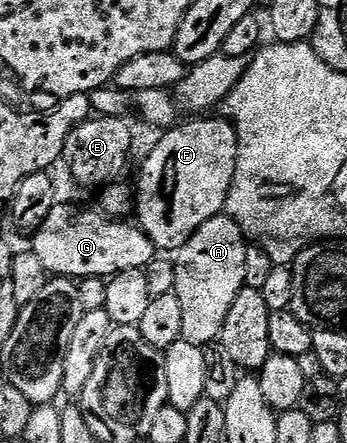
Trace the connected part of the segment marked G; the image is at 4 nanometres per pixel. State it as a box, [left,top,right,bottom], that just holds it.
[30,202,158,278]

